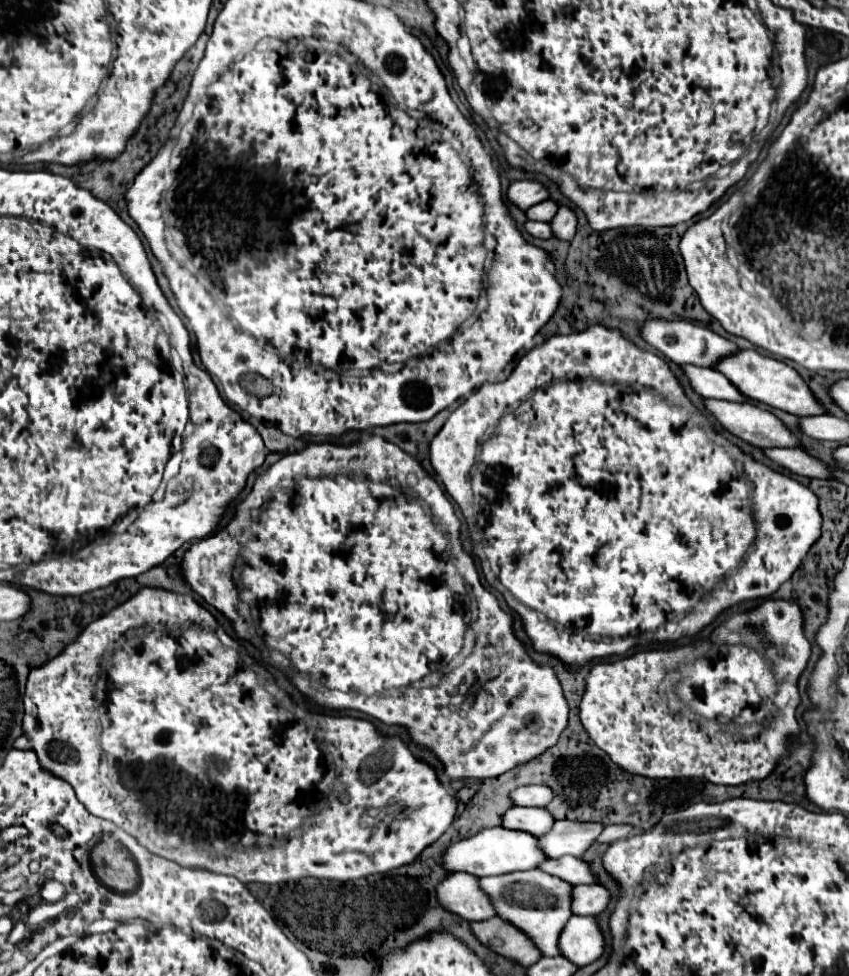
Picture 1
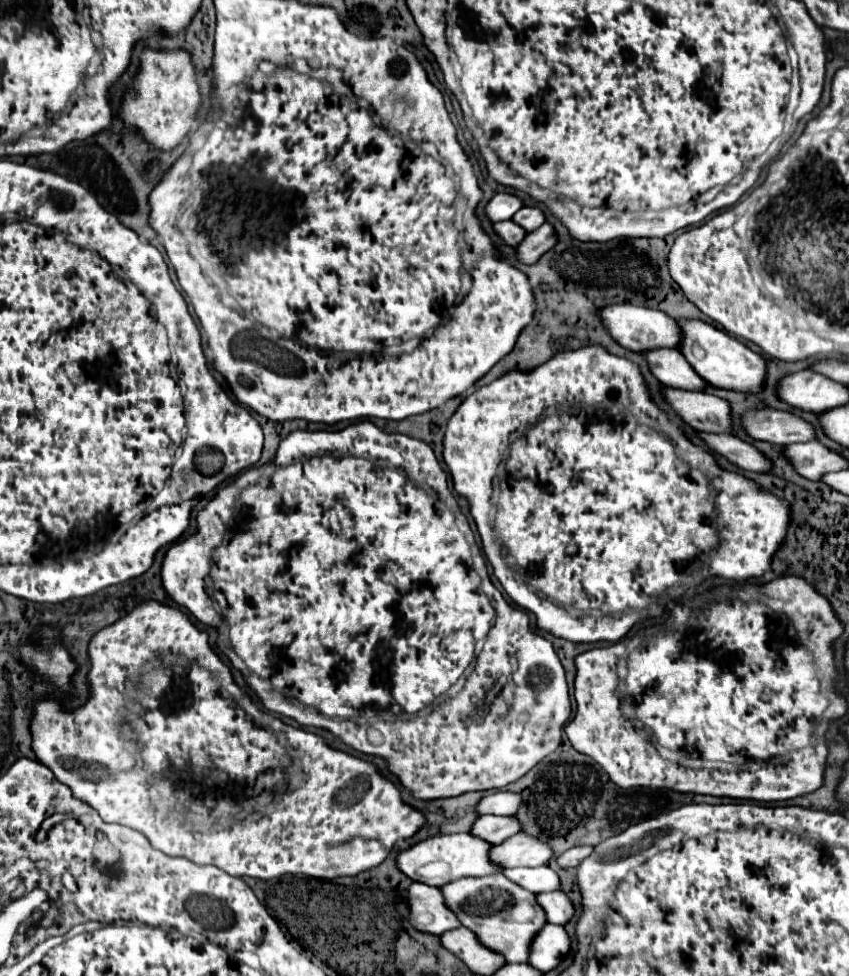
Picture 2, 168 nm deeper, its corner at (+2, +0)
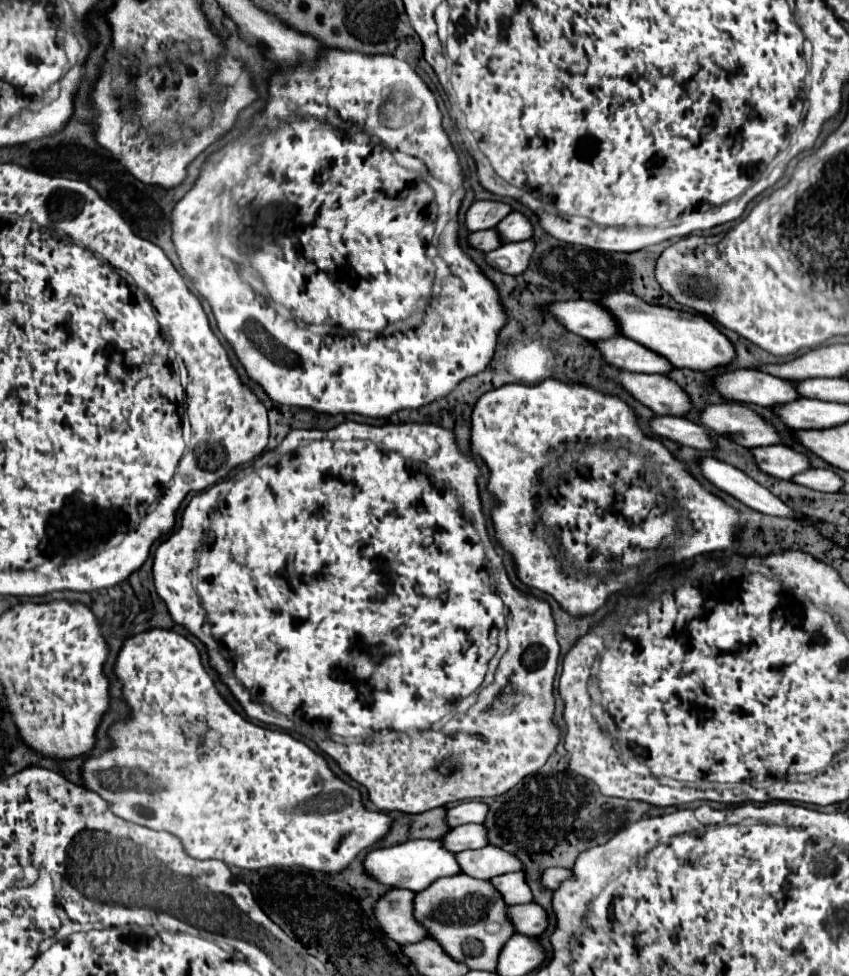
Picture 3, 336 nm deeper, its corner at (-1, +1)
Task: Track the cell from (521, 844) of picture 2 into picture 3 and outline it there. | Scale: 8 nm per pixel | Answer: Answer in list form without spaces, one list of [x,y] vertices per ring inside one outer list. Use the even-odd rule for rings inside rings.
[[[486,846],[480,850],[464,850],[456,854],[456,860],[460,862],[460,872],[478,880],[490,880],[506,872],[522,870],[522,862],[514,854],[498,846]]]

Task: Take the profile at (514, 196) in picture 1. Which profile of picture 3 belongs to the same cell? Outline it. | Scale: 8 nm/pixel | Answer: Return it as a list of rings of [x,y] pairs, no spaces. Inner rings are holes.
[[[478,200],[468,208],[464,226],[468,228],[468,232],[488,230],[488,228],[494,228],[506,214],[510,214],[508,204],[492,202],[492,200]]]

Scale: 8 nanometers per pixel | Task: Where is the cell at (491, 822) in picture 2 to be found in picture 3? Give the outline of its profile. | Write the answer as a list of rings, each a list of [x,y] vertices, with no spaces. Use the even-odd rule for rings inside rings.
[[[464,824],[464,826],[452,828],[448,834],[444,834],[442,842],[452,852],[462,852],[462,850],[470,850],[470,848],[484,848],[488,844],[486,828],[482,824]]]

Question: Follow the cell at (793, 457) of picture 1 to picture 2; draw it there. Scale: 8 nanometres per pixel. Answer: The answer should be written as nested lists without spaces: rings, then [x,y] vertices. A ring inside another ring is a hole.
[[[701,433],[701,437],[713,453],[725,455],[731,463],[735,463],[741,469],[747,469],[747,471],[771,471],[773,469],[773,463],[765,453],[761,453],[755,445],[739,437],[723,435],[723,433],[721,435]]]

